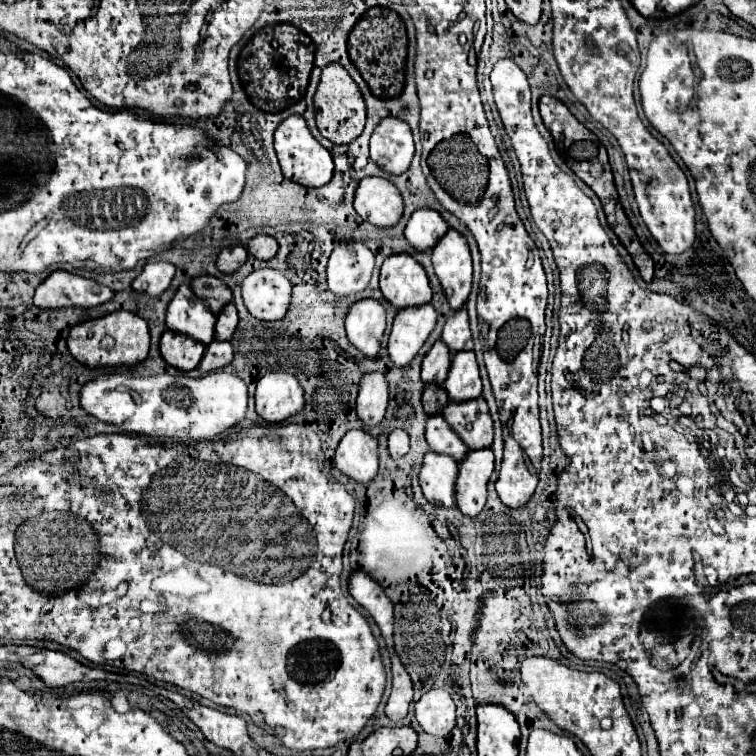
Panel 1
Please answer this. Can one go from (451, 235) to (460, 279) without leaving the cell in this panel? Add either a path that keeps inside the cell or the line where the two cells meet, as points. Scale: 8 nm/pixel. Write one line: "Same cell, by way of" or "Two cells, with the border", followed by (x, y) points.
Same cell, by way of (455, 257)

